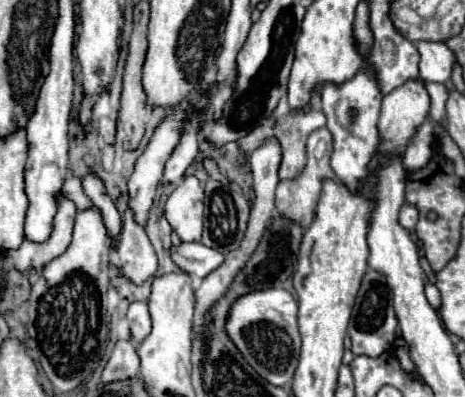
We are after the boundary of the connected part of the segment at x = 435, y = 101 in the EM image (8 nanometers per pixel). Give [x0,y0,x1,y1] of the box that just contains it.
[427,82,449,122]

